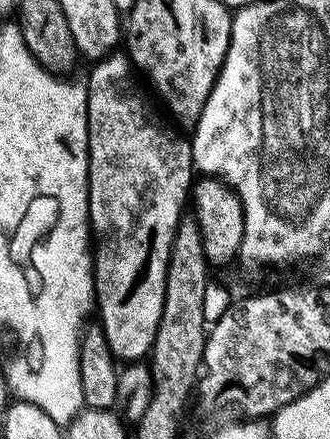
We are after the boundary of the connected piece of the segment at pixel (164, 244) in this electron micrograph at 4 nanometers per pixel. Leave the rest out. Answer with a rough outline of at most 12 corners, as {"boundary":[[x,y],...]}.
{"boundary":[[125,53],[85,79],[96,318],[149,355],[190,142]]}

